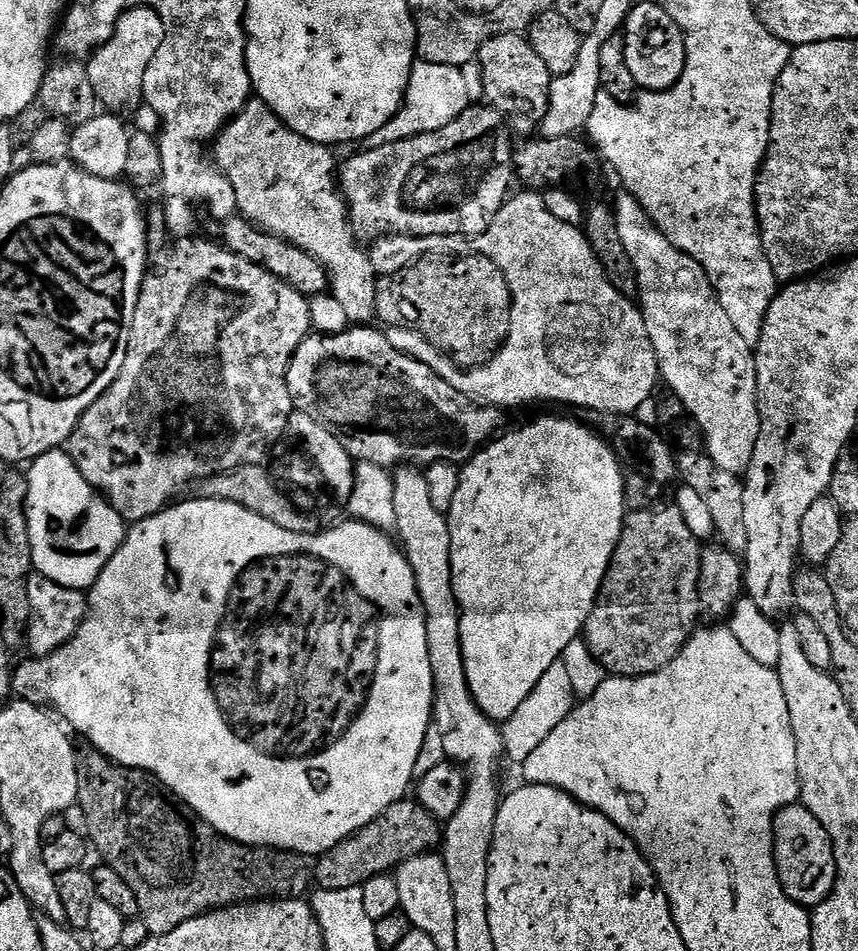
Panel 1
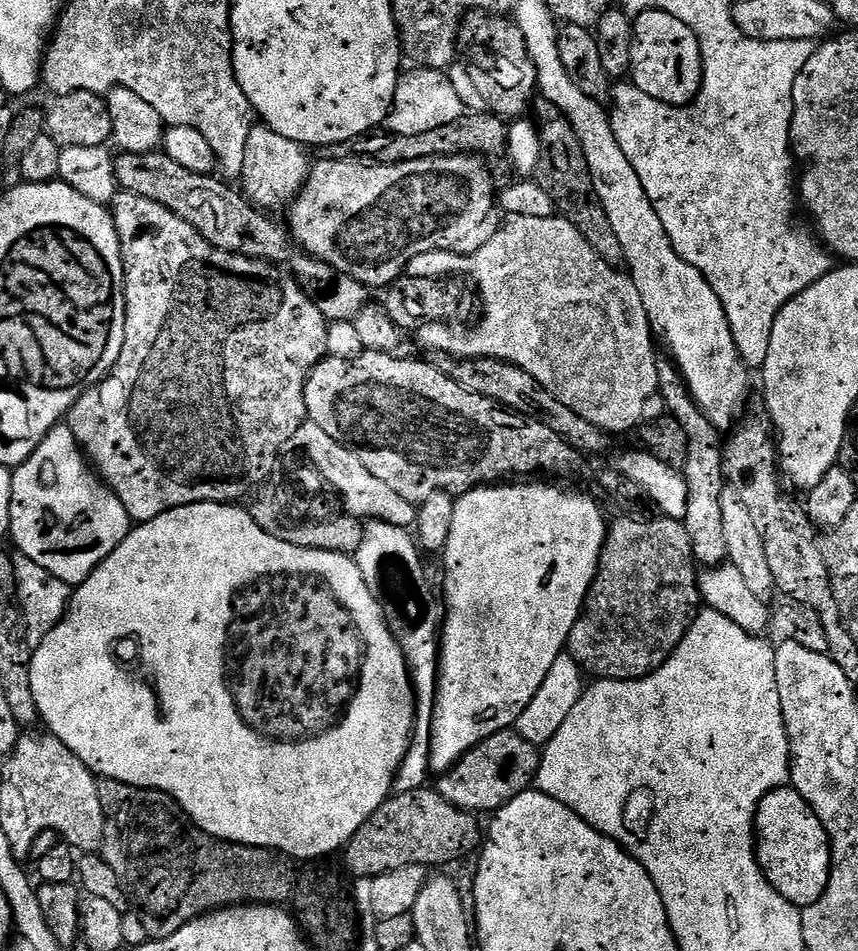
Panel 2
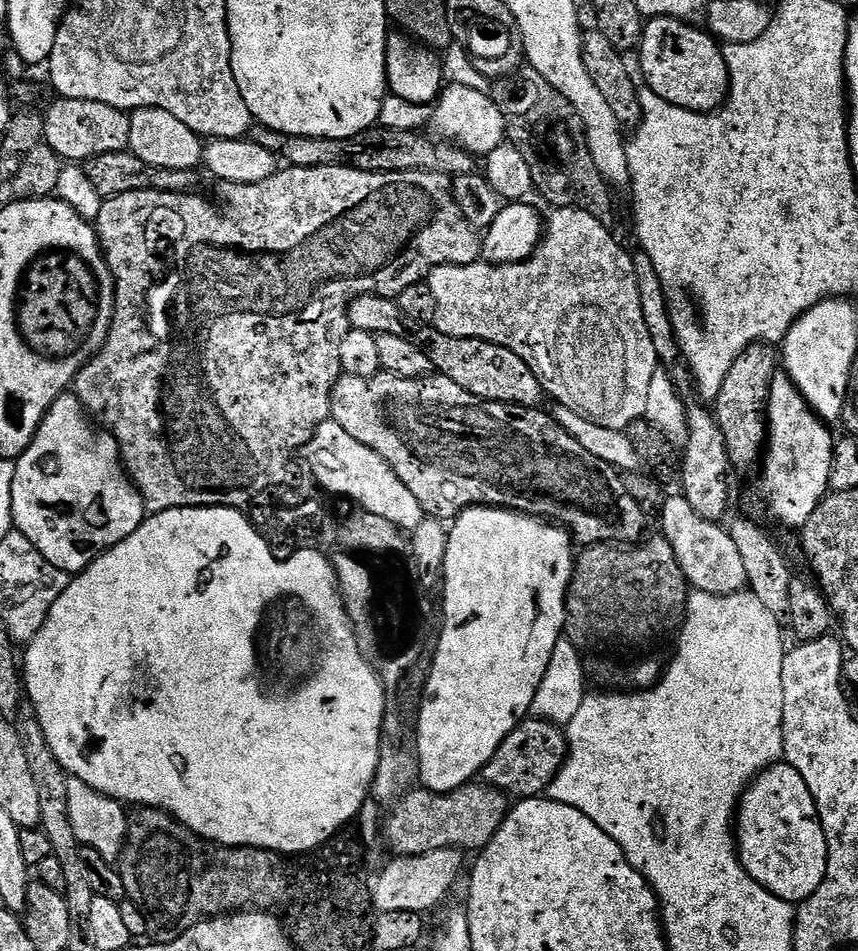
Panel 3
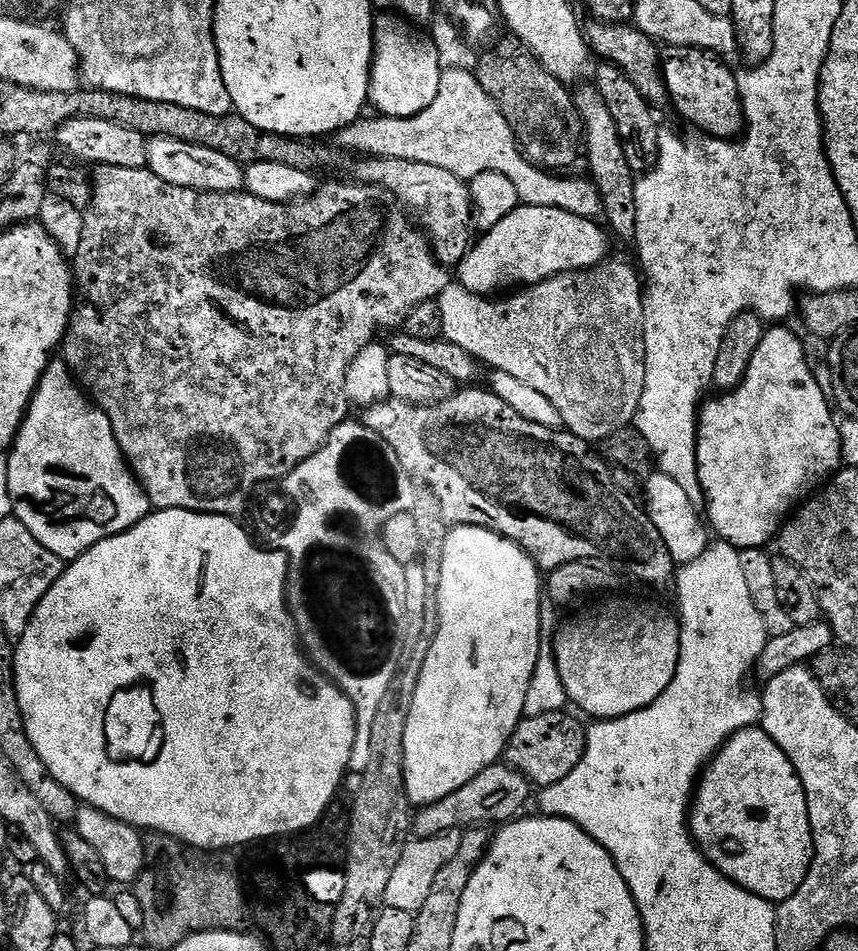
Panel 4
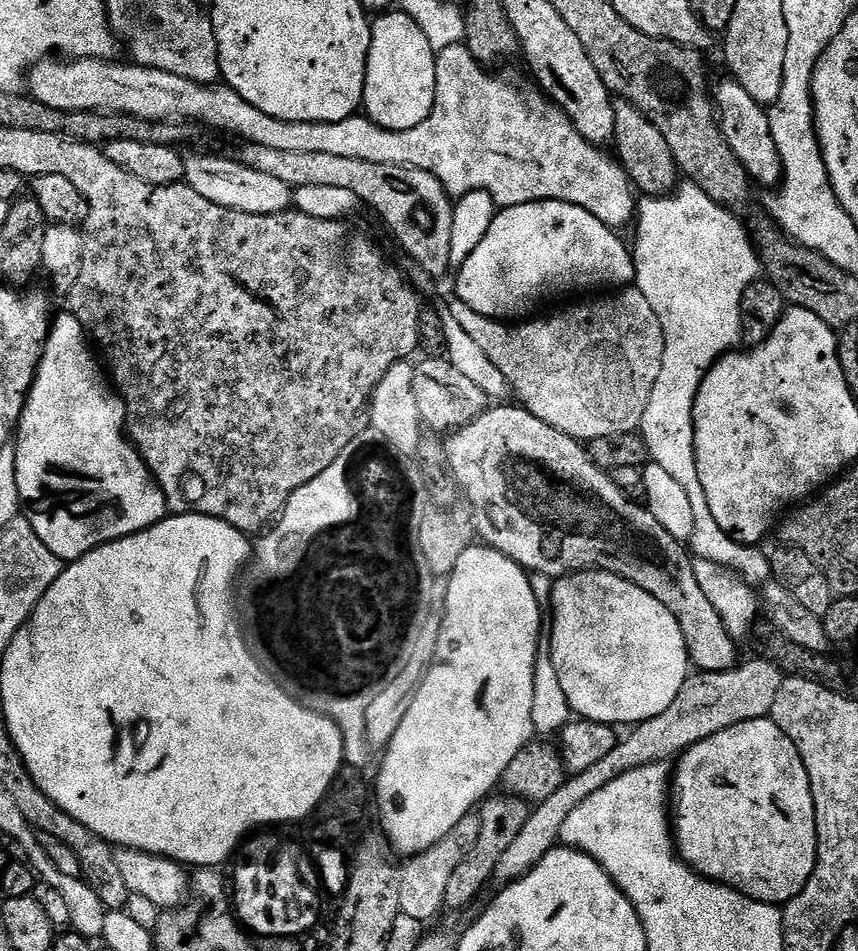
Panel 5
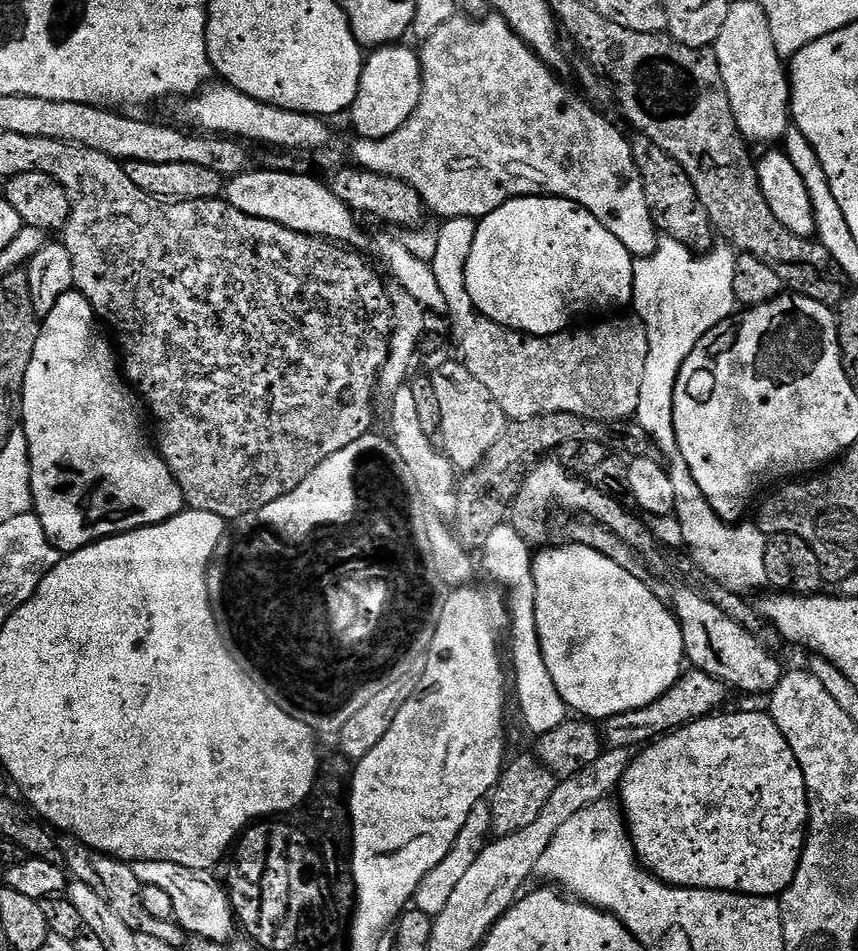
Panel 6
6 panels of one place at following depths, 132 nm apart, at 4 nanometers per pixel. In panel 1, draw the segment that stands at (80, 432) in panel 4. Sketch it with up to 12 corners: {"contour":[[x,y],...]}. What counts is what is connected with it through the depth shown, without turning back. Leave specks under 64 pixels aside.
{"contour":[[67,451],[27,465],[33,569],[91,589],[125,520]]}

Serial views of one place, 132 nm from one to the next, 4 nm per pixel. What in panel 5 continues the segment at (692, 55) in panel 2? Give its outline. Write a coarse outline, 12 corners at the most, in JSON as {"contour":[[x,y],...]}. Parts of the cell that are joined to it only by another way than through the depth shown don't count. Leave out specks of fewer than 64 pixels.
{"contour":[[725,78],[714,88],[720,129],[753,181],[784,167],[765,105]]}

